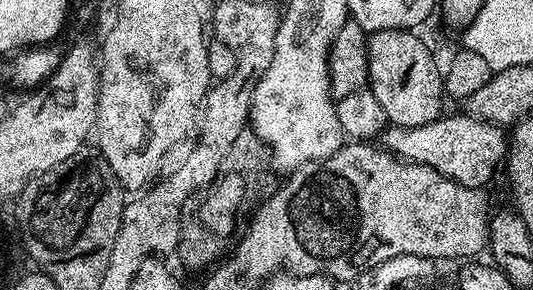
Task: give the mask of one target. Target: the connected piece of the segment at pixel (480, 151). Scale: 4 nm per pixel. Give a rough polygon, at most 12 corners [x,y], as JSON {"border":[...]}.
{"border":[[464,111],[386,128],[384,148],[468,189],[498,176],[507,133]]}

